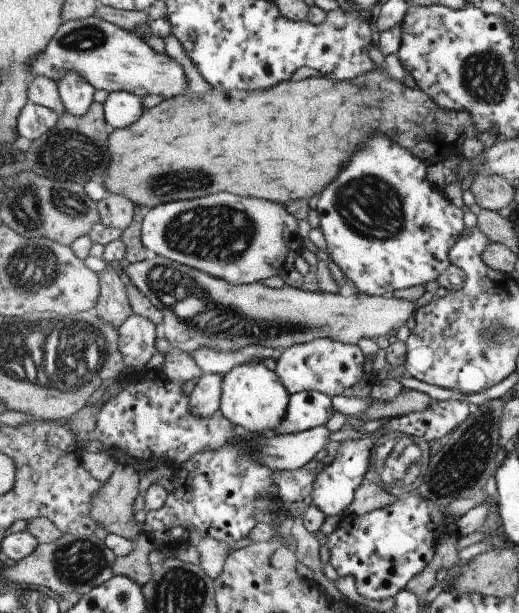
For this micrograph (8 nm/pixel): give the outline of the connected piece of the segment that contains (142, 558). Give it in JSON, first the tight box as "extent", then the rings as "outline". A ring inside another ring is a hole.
{"extent":[113,531,157,587],"outline":[[[143,531],[136,540],[137,546],[133,552],[118,557],[113,570],[116,576],[131,577],[144,587],[155,572],[155,566],[150,564],[150,553],[157,547]]]}

